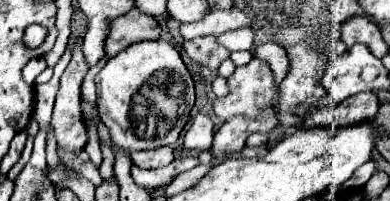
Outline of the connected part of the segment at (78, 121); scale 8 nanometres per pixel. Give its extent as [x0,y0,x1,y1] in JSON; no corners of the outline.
[52,36,88,154]

